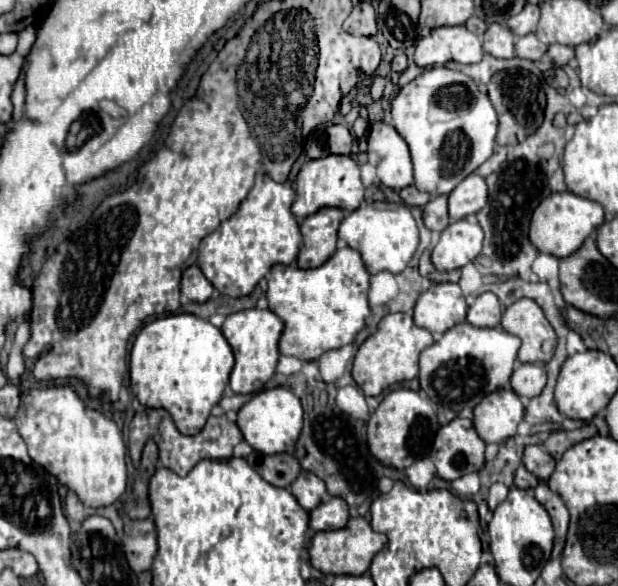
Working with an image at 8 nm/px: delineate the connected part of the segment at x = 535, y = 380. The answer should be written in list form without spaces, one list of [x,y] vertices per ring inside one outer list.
[[[520,364],[514,370],[510,384],[518,396],[534,398],[546,386],[546,370],[540,364]]]

